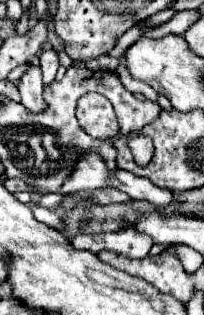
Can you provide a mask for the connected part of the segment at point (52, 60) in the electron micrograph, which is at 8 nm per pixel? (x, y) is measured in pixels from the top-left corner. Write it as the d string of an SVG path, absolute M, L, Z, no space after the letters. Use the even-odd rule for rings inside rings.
M44 50L40 54L40 68L42 68L42 74L44 74L44 84L50 84L50 80L54 80L56 76L56 70L58 70L58 54L56 50Z

